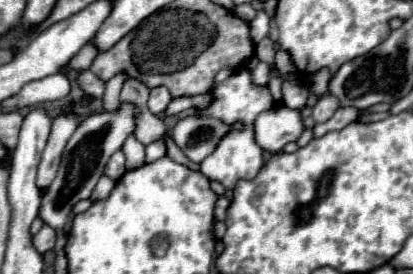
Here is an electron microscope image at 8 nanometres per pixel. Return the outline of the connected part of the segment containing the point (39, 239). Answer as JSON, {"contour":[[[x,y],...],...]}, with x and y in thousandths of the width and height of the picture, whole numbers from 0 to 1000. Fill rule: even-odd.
{"contour":[[[104,821],[104,828],[94,836],[94,850],[80,858],[75,880],[80,880],[80,901],[85,901],[94,923],[109,923],[109,916],[128,909],[128,894],[133,894],[133,843],[128,843],[123,828]]]}

